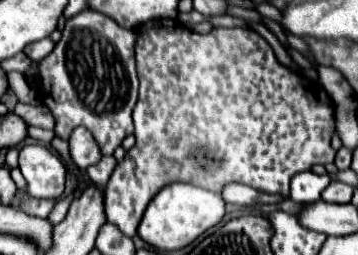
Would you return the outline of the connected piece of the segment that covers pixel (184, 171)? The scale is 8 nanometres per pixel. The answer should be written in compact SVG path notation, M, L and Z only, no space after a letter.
M153 19L149 23L143 23L141 27L135 29L137 33L137 43L135 43L135 59L137 59L137 75L141 81L139 87L139 101L133 109L133 123L135 123L135 145L127 151L121 163L117 163L109 183L105 185L105 213L107 221L117 225L127 237L133 237L137 233L137 225L143 217L143 211L147 209L149 201L169 183L191 183L197 187L205 187L209 191L221 193L225 185L229 183L243 183L251 185L257 191L265 193L281 193L289 195L289 181L293 175L301 171L309 171L313 165L321 163L333 163L333 147L331 147L331 137L333 137L333 127L335 127L335 117L333 117L333 103L327 91L317 83L307 79L305 75L291 71L285 65L279 65L271 45L257 35L251 29L227 29L227 27L215 27L213 31L201 35L197 31L191 31L183 27L177 19Z

